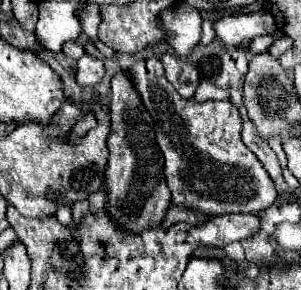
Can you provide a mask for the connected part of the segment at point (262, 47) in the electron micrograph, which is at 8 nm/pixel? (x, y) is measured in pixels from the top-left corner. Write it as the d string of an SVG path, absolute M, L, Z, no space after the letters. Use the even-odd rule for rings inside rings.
M275 33L275 35L261 35L261 37L253 39L253 43L251 43L251 55L267 53L267 51L269 51L269 47L271 47L277 39L281 39L281 37L283 37L283 33Z

